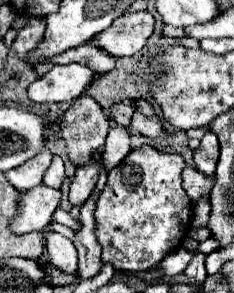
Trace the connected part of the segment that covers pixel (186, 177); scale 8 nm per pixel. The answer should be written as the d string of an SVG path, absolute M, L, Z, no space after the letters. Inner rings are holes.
M186 167L184 171L182 171L182 187L184 187L184 191L188 193L188 197L196 203L196 201L200 201L200 199L204 199L204 197L210 197L210 191L212 191L212 187L214 187L214 183L216 183L216 177L210 177L210 175L204 175L202 171L198 171L198 169L194 169L194 167Z

